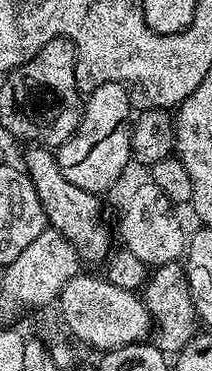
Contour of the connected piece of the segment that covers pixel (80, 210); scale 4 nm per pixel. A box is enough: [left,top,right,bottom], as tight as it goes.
[24,146,111,265]

